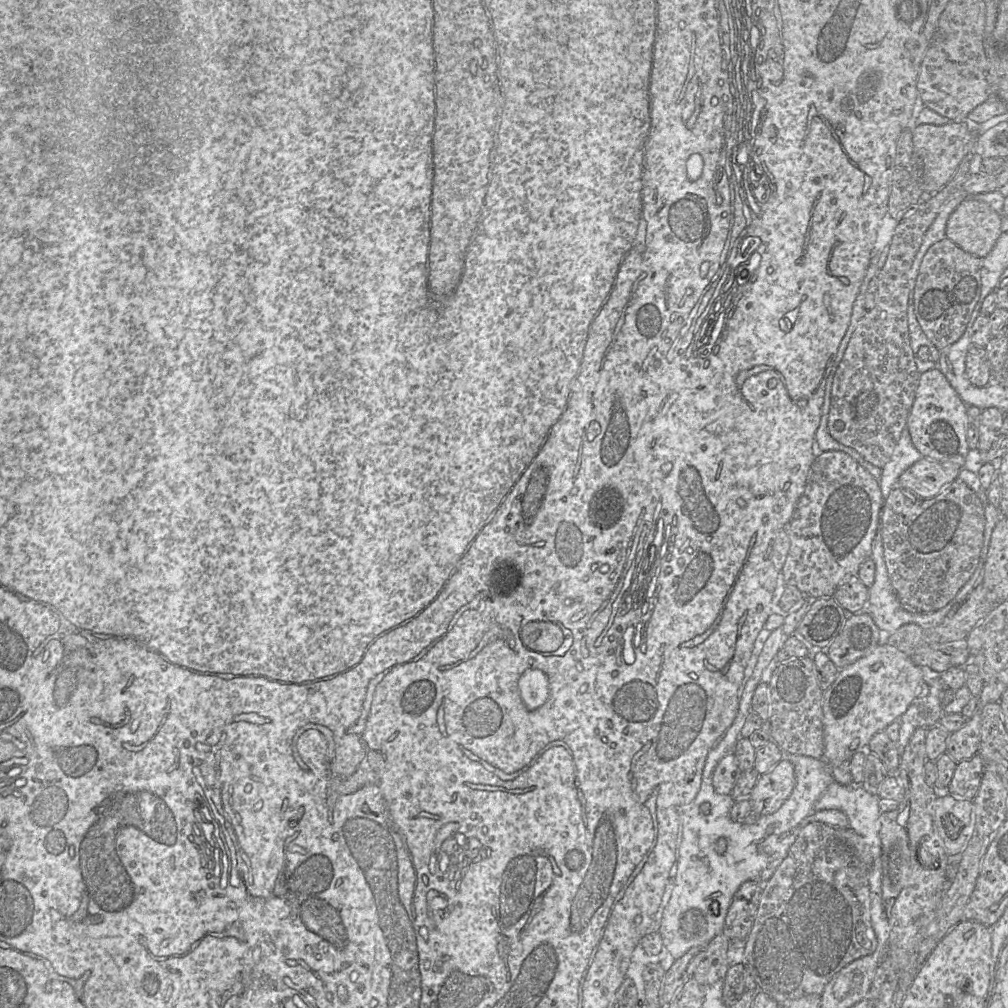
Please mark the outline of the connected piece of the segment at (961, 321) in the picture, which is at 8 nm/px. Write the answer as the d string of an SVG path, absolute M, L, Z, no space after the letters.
M946 237L931 245L921 261L913 290L914 311L922 331L938 350L958 341L968 326L981 295L981 259L965 252Z

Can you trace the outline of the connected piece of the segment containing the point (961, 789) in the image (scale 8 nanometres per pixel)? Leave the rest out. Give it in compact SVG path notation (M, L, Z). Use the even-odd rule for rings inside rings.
M979 754L957 763L953 778L947 787L951 795L973 801L984 772L984 762Z

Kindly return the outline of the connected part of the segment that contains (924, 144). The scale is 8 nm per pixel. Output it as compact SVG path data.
M949 121L944 125L922 124L912 129L913 146L924 173L924 192L939 191L952 178L958 166L968 154L973 154L977 138L969 130L968 121Z

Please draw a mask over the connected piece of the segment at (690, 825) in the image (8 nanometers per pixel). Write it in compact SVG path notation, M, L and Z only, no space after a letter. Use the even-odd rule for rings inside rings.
M779 627L771 631L766 638L758 654L753 673L748 678L740 696L739 709L736 718L708 754L703 768L699 792L692 802L678 808L678 814L681 821L681 837L677 851L677 860L671 870L668 882L673 883L674 888L671 893L671 898L663 911L662 921L658 931L662 936L664 947L670 952L674 959L679 959L692 947L701 945L707 946L715 936L723 932L728 909L734 894L741 884L748 880L758 882L759 884L765 884L767 882L760 882L759 877L763 870L769 868L768 865L774 858L771 857L772 855L764 853L764 847L779 847L778 840L781 838L781 834L789 834L793 828L799 826L803 819L811 813L811 810L818 799L834 782L830 767L823 759L785 754L784 757L786 757L794 766L796 785L791 795L776 812L769 815L761 815L756 823L750 825L731 819L730 810L735 801L730 795L718 794L712 784L713 772L719 761L725 756L734 753L736 744L742 737L741 729L748 714L750 711L753 711L751 708L752 698L757 685L762 682L762 673L764 669L772 662L787 637L788 636L784 633L783 629ZM703 803L709 803L711 805L709 814L703 814L701 812L701 805Z

